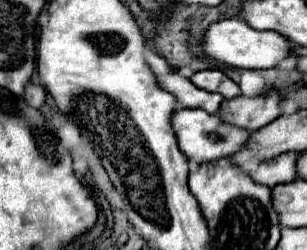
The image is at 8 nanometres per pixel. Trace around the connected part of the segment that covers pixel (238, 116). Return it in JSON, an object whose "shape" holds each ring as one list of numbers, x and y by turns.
{"shape":[[270,90,262,96,236,96,222,102,218,116,234,126,258,130,280,116,282,94]]}

